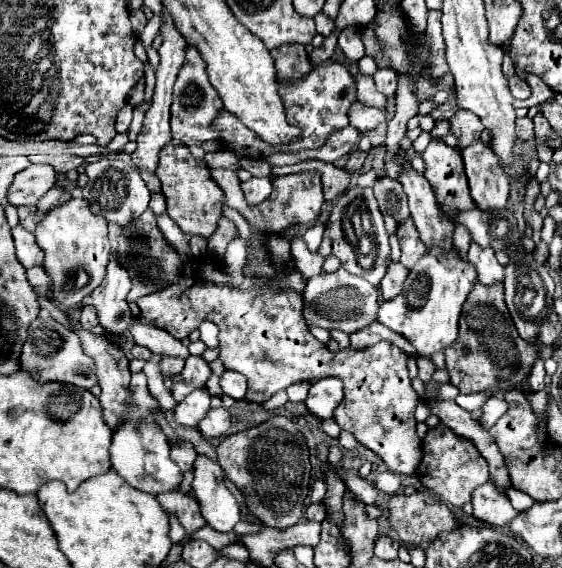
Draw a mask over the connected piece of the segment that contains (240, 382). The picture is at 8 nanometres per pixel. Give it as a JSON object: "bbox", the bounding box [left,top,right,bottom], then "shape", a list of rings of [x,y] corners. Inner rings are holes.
{"bbox":[220,372,246,400],"shape":[[[224,372],[220,378],[220,386],[224,394],[234,400],[242,400],[246,396],[246,378],[238,372]]]}

